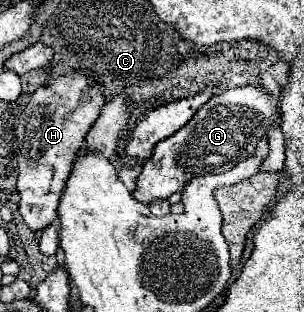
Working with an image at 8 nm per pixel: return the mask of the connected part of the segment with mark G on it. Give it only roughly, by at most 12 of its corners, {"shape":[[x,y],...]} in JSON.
{"shape":[[214,95],[154,147],[134,197],[168,199],[190,177],[254,155],[280,99]]}

